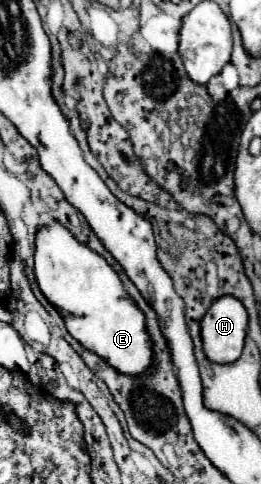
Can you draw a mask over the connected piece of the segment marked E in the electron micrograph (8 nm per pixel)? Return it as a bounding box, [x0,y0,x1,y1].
[35,220,153,376]

